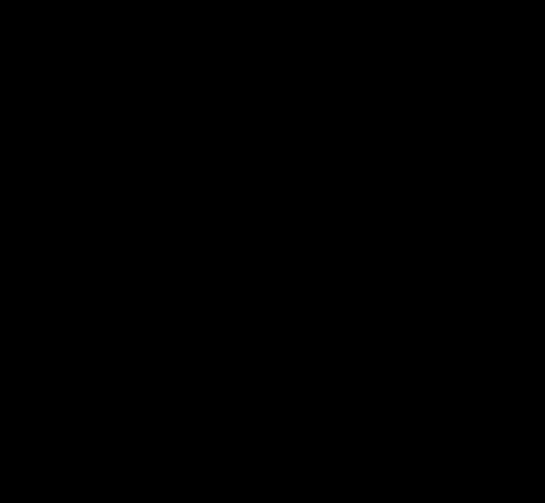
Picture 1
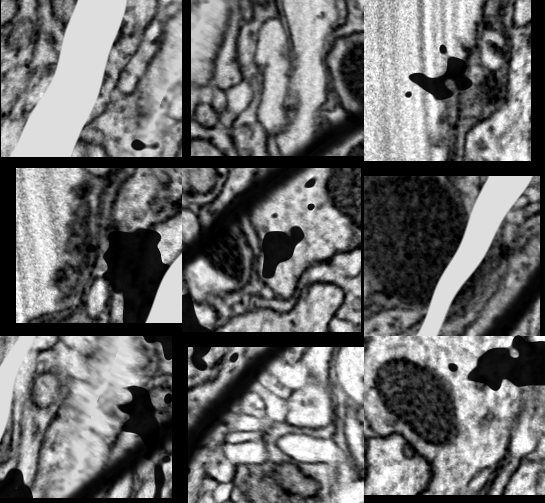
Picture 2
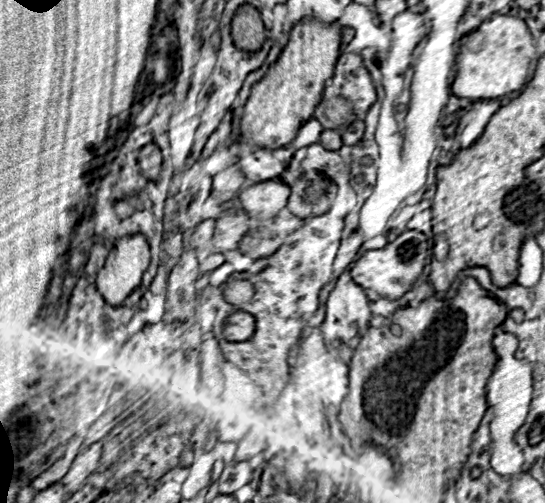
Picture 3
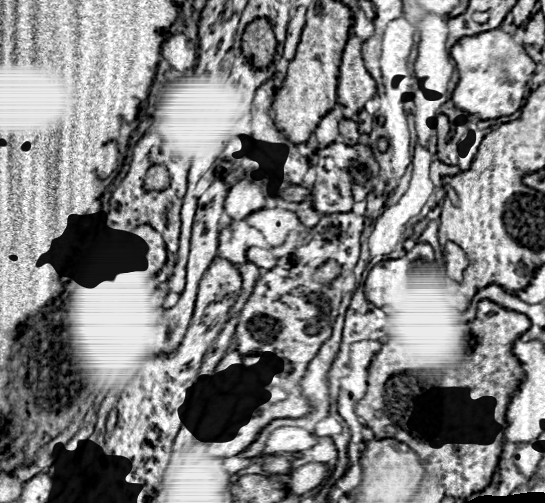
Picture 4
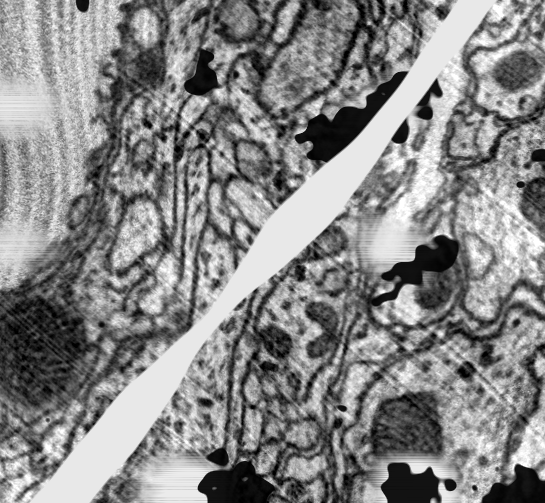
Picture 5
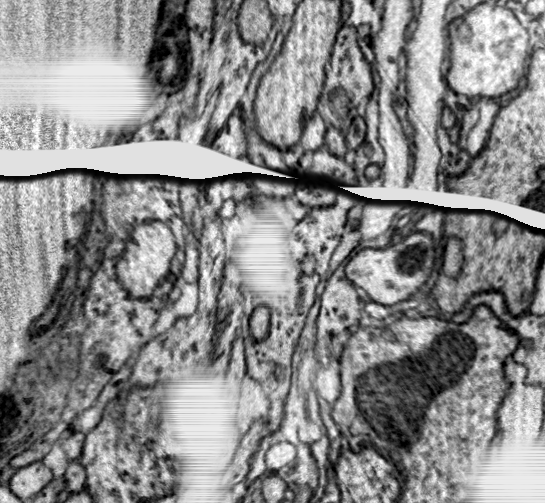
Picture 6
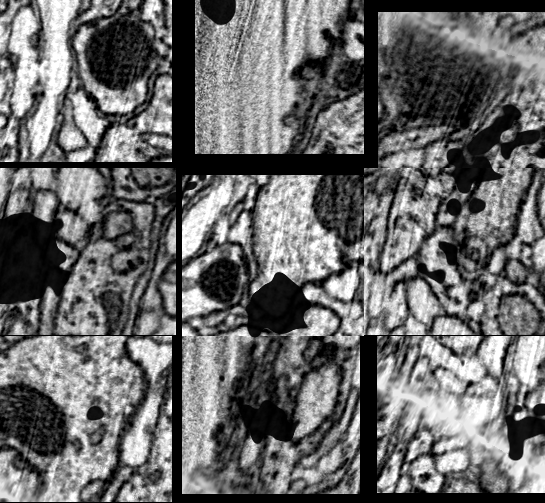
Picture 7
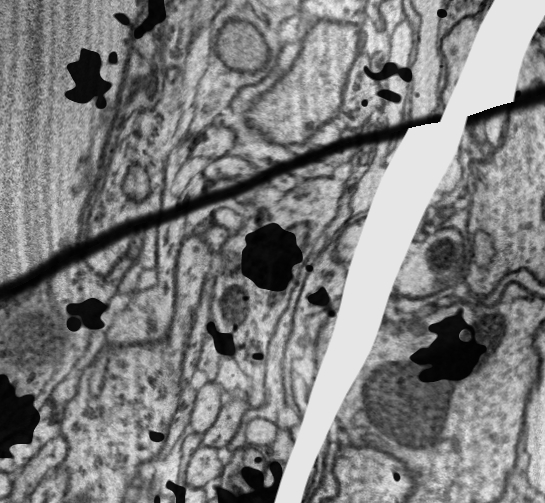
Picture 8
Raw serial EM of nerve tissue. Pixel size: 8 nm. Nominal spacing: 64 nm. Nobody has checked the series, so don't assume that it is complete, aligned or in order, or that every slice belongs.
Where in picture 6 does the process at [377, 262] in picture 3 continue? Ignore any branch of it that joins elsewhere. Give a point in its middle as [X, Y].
[387, 274]

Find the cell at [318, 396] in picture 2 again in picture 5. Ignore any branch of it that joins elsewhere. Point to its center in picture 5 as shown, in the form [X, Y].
[304, 434]

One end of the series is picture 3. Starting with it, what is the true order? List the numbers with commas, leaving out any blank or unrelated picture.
3, 6, 8, 4, 5, 7, 2

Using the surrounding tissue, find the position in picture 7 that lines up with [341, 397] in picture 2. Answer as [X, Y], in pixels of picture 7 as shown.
[515, 386]

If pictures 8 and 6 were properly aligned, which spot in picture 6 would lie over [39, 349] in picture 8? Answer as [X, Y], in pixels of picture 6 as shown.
[62, 381]

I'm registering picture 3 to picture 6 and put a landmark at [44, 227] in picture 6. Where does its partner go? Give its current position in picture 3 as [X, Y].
[38, 222]

